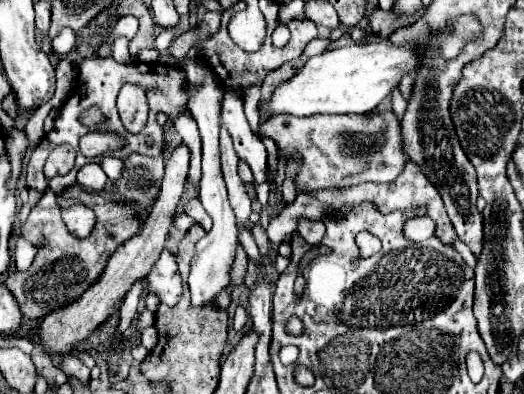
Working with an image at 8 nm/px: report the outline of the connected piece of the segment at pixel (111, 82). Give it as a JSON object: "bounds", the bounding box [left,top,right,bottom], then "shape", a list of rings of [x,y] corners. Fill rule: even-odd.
{"bounds":[26,56,186,236],"shape":[[[92,56],[92,58],[84,58],[78,66],[78,78],[76,78],[76,86],[72,88],[68,100],[60,106],[58,110],[58,116],[54,120],[54,128],[42,138],[42,142],[34,148],[30,160],[28,160],[28,168],[26,168],[26,182],[30,188],[36,188],[38,192],[44,192],[48,188],[52,188],[57,195],[57,202],[62,210],[62,218],[66,222],[66,226],[76,234],[76,236],[88,236],[92,232],[92,226],[95,226],[96,217],[90,208],[84,206],[82,202],[72,199],[64,199],[61,194],[74,184],[76,180],[76,172],[88,164],[88,162],[78,162],[78,140],[86,134],[86,132],[92,132],[92,128],[86,128],[86,126],[80,126],[78,124],[78,114],[90,106],[98,106],[104,116],[106,116],[106,124],[100,126],[100,128],[94,128],[94,130],[100,130],[100,132],[112,132],[116,136],[120,136],[126,144],[122,146],[122,150],[114,150],[112,154],[116,154],[118,158],[126,158],[128,154],[132,152],[138,152],[138,154],[146,154],[146,156],[156,156],[162,152],[162,138],[158,138],[158,124],[156,124],[156,114],[158,112],[164,112],[168,114],[170,120],[174,120],[174,116],[186,108],[186,102],[184,102],[184,82],[186,82],[186,72],[178,66],[164,66],[160,62],[130,62],[130,64],[118,64],[114,58],[100,58],[100,56]],[[124,84],[138,84],[146,90],[146,98],[148,98],[148,104],[150,104],[150,114],[148,114],[148,124],[146,128],[140,132],[140,134],[128,134],[118,118],[118,112],[116,112],[116,96],[118,96],[118,90],[124,86]],[[56,144],[70,144],[74,146],[76,150],[76,166],[66,174],[66,176],[58,176],[58,178],[52,178],[48,180],[42,172],[44,168],[44,162],[46,162],[46,156],[48,152],[56,146]]]}

